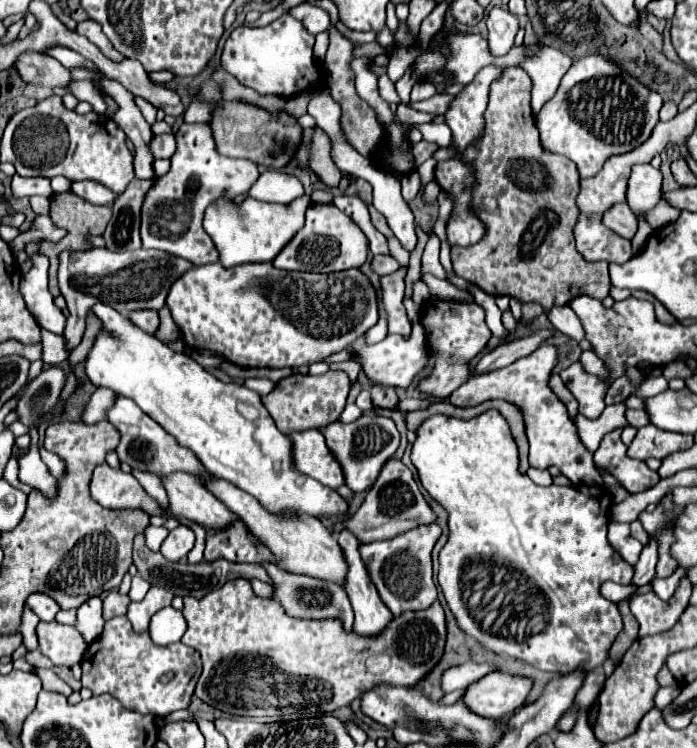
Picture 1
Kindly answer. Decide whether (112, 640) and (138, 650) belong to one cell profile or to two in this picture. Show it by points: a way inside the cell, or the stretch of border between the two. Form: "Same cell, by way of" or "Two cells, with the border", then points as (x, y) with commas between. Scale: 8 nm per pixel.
Same cell, by way of (123, 649)

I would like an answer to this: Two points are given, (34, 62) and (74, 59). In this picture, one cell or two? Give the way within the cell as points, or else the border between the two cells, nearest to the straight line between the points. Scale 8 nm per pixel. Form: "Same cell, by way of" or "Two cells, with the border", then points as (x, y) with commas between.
Two cells, with the border (42, 51), (44, 53), (44, 56), (53, 57), (53, 59), (59, 61), (61, 65), (64, 65), (69, 70)

